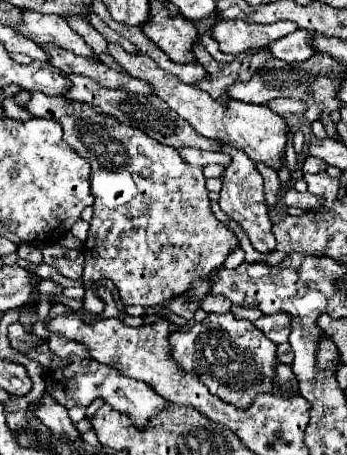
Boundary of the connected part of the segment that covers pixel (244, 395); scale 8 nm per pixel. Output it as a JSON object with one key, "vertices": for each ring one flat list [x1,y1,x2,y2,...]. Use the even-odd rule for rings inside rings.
{"vertices":[[231,311,209,313,187,333,171,333,167,341,171,347,171,359,183,371,197,375,213,395,235,407,249,407,257,393,269,393,269,387,273,387,273,355,277,345,251,321,237,319]]}

